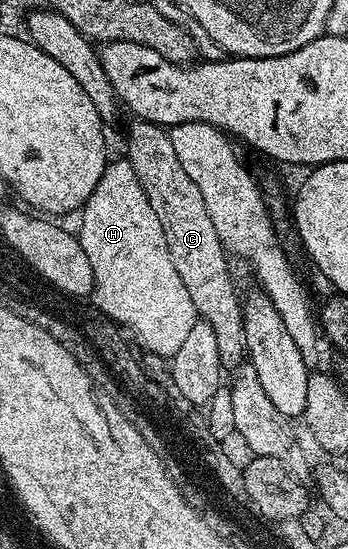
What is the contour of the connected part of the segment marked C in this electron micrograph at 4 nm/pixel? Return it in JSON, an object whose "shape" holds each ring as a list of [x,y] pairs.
{"shape":[[[140,118],[133,122],[126,131],[125,158],[129,159],[132,169],[136,169],[136,177],[140,177],[140,185],[144,185],[148,205],[152,205],[160,220],[164,241],[168,241],[168,253],[172,253],[172,265],[176,265],[176,273],[180,273],[180,281],[184,281],[184,289],[188,289],[188,297],[192,297],[197,318],[212,325],[212,333],[216,333],[216,346],[223,368],[237,368],[246,359],[242,299],[230,276],[231,260],[222,247],[216,225],[212,225],[212,217],[208,217],[208,208],[204,206],[204,193],[200,193],[192,177],[188,177],[180,166],[169,130]]]}

